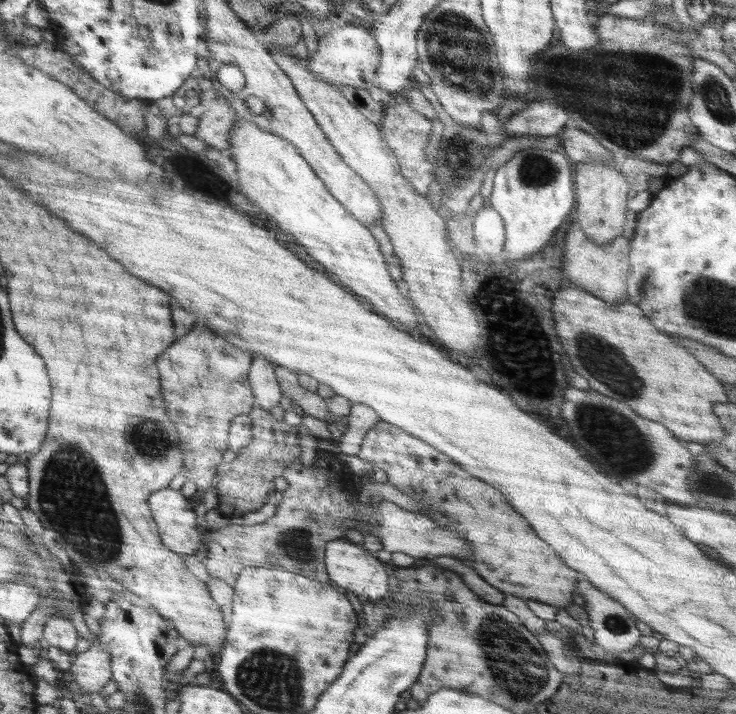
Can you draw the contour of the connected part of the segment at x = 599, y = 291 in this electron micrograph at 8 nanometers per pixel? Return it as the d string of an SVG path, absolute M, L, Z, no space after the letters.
M571 222L563 240L562 264L564 266L564 276L572 284L579 286L593 296L609 302L609 304L617 305L628 300L626 282L631 271L631 264L628 260L628 253L632 251L632 248L630 248L631 241L620 235L611 243L597 245L586 236L585 232L582 232L577 223L573 222Z

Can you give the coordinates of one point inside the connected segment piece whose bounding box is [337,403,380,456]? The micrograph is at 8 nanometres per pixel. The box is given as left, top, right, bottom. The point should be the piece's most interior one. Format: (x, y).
(361, 418)

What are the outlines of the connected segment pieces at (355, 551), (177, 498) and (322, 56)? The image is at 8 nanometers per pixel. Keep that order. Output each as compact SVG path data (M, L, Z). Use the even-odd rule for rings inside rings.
M344 539L331 540L324 554L325 567L332 583L340 589L352 590L363 600L378 600L388 591L388 572L385 564L361 544Z
M168 487L152 492L148 496L148 507L152 510L162 544L168 550L180 556L192 556L197 552L203 537L196 530L200 520L180 491Z
M346 24L341 28L332 29L318 40L318 50L310 56L305 64L308 71L324 79L326 83L342 91L342 87L363 87L369 89L374 86L374 73L378 69L380 46L376 43L371 28L368 26L354 26Z

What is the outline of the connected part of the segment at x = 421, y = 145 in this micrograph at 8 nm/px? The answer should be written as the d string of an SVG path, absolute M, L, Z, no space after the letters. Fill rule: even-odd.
M400 97L396 98L390 105L384 107L384 114L380 123L383 139L399 160L401 173L404 175L404 178L423 197L431 195L429 186L432 182L435 182L435 174L434 167L425 153L430 134L431 119L416 112L409 102Z

